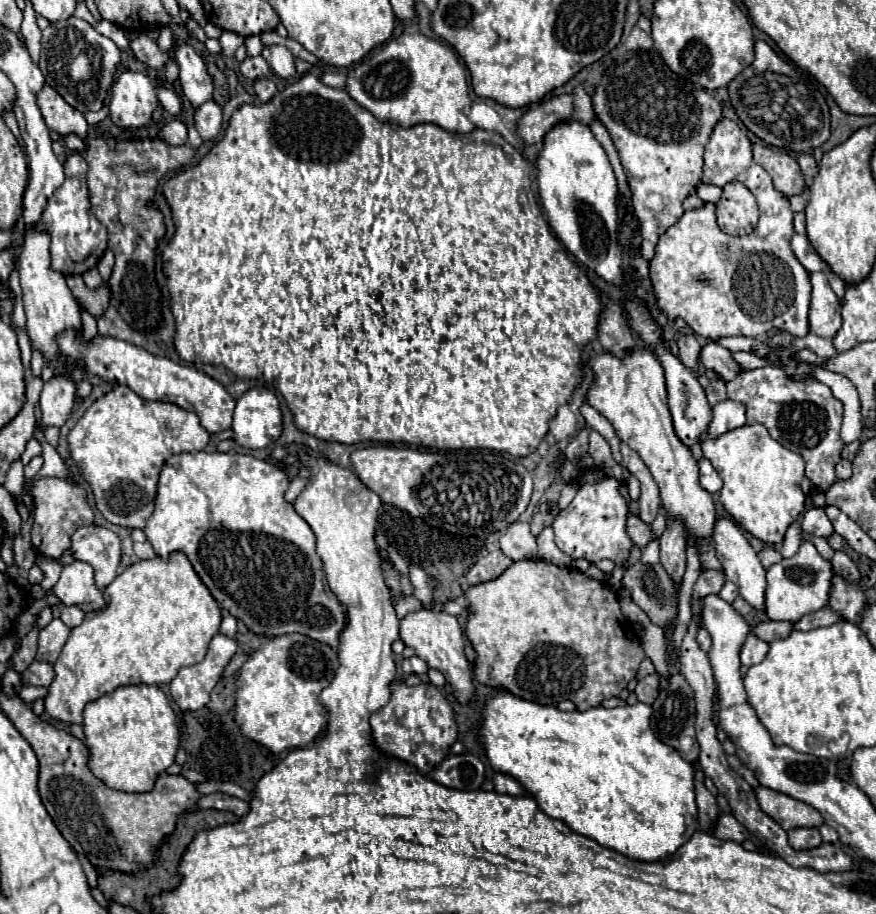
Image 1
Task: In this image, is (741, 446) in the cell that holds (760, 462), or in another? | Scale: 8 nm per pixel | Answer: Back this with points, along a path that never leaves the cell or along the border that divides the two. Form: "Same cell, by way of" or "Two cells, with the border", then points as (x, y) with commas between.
Same cell, by way of (751, 454)

